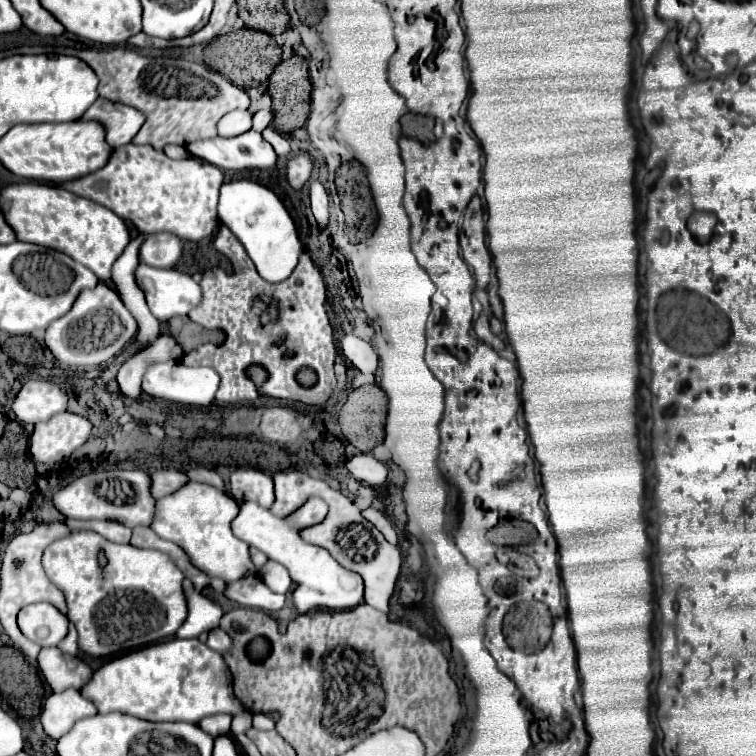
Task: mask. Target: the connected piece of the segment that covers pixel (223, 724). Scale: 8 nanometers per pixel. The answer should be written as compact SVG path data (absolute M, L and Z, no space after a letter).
M218 713L218 715L204 717L198 725L202 731L210 733L212 737L218 737L218 735L230 735L230 723L232 723L232 715Z

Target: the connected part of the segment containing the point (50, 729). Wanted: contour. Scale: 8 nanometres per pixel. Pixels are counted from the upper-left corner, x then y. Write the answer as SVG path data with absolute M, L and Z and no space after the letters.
M66 689L62 693L52 693L46 699L44 709L40 713L40 721L44 731L52 739L60 739L72 729L76 721L92 717L96 713L96 707L88 699L84 699L78 689Z

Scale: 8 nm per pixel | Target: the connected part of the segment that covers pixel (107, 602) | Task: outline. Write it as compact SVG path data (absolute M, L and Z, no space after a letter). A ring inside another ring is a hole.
M70 531L70 535L52 541L42 555L42 567L48 579L64 593L68 605L68 619L76 625L78 647L84 655L108 657L142 649L166 637L174 637L184 623L188 609L182 593L182 571L160 551L136 549L132 545L116 545L102 539L94 531ZM100 551L106 563L100 559Z

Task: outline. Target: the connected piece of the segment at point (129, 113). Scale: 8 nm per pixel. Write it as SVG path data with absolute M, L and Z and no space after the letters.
M100 97L84 113L82 119L100 121L106 129L106 141L112 149L130 143L146 121L146 117L138 109L122 105L122 103L112 103L108 99L100 99Z

